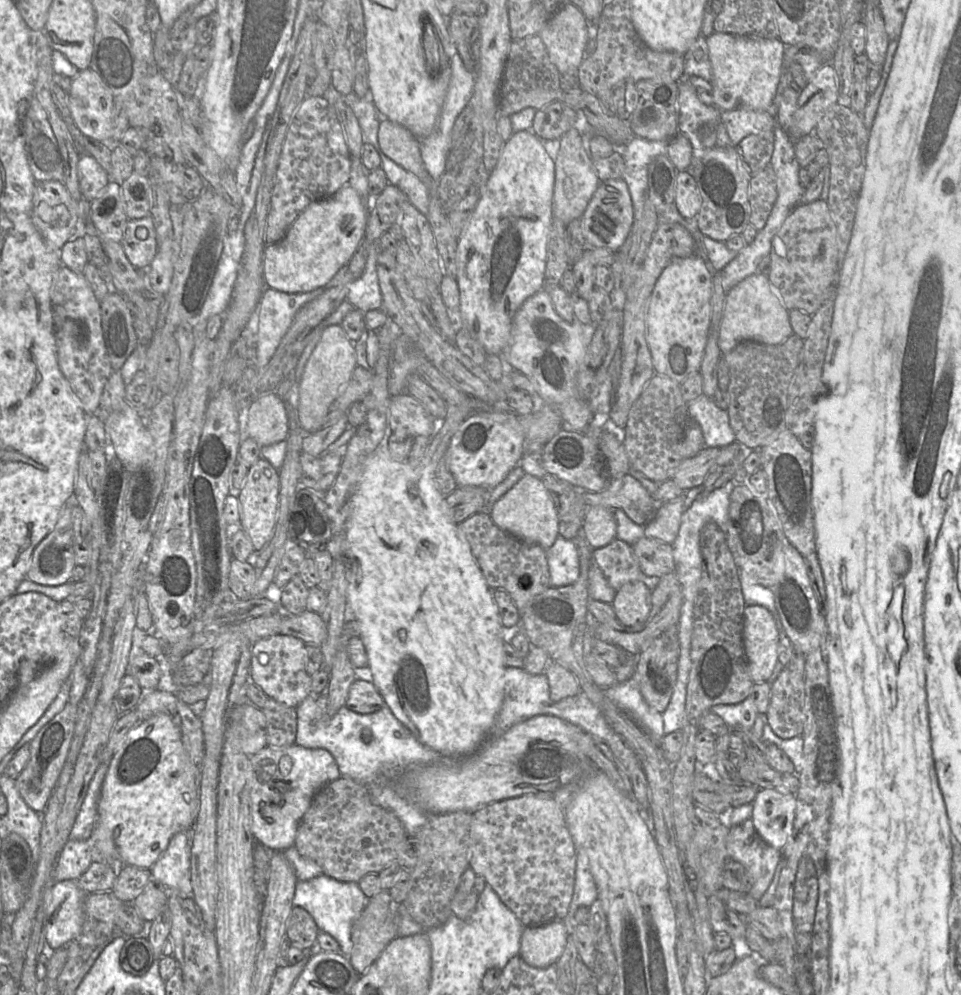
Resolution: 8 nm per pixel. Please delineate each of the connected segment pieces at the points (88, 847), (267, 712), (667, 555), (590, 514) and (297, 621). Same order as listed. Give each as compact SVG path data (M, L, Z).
M69 840L57 857L50 881L77 880L93 863L93 847L87 840Z
M271 698L262 711L266 718L269 747L285 747L295 744L297 733L296 708L288 707Z
M645 536L632 549L642 572L649 578L661 578L676 569L670 544Z
M592 506L588 509L583 529L593 549L602 548L617 538L617 522L613 510L605 506Z
M305 610L297 615L284 615L279 634L293 636L305 644L321 647L327 637L327 628L320 614Z

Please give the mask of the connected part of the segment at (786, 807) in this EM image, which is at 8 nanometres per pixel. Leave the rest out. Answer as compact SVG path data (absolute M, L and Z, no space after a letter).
M762 788L752 804L751 819L756 831L769 845L782 851L793 831L796 795L775 788Z

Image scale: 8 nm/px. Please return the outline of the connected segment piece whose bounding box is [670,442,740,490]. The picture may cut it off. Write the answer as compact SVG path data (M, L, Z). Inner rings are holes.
M734 442L726 447L705 447L696 456L684 459L670 479L683 490L702 486L712 469L727 464L734 458L739 444Z

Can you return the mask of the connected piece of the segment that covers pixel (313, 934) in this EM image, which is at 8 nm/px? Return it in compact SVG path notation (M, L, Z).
M294 906L287 922L287 937L292 947L299 947L304 951L319 951L316 950L319 932L313 917L305 909Z

